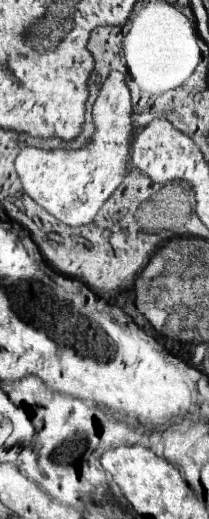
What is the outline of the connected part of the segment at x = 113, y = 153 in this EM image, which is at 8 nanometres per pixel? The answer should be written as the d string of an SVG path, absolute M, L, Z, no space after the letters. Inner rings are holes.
M110 72L94 102L94 140L80 150L22 148L16 158L16 172L24 192L68 226L84 226L94 220L102 204L120 186L130 170L130 144L134 138L130 90L120 72Z

